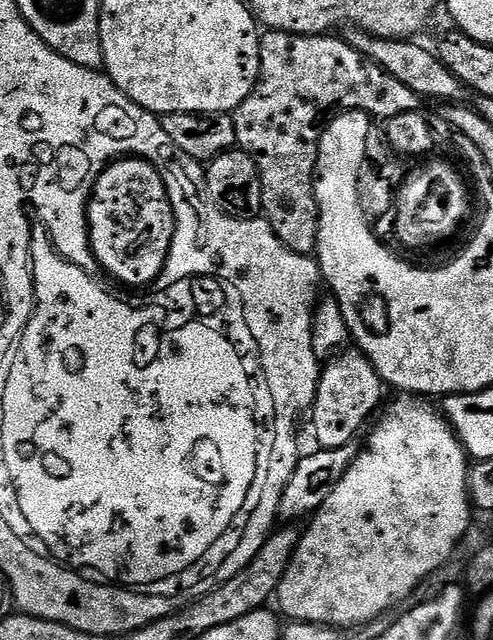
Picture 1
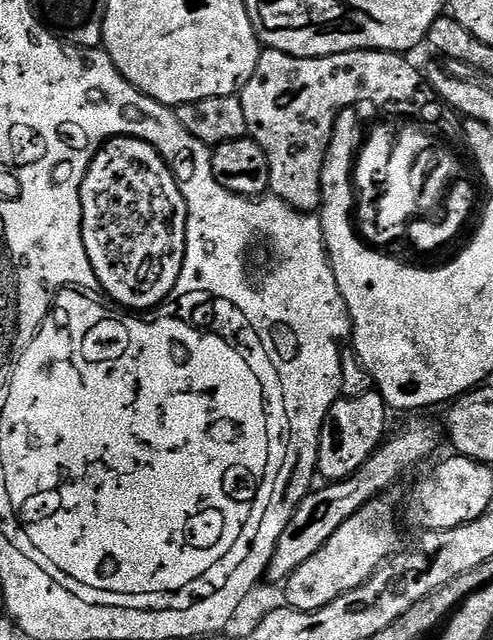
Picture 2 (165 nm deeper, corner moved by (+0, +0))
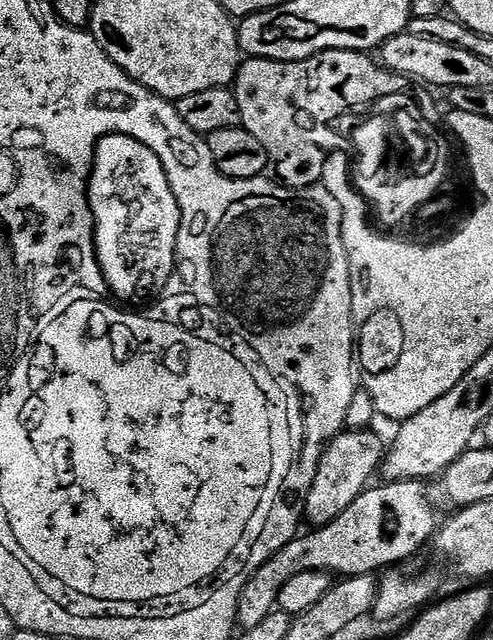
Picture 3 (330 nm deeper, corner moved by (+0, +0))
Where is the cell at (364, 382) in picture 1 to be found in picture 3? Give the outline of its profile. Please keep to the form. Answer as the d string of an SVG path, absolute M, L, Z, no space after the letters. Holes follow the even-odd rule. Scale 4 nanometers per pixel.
M344 430L328 441L308 493L304 495L303 519L307 523L309 520L309 525L334 522L334 518L338 518L338 514L342 514L342 510L346 510L346 506L373 483L372 475L381 471L386 451L385 441L380 441L374 433L372 430Z

